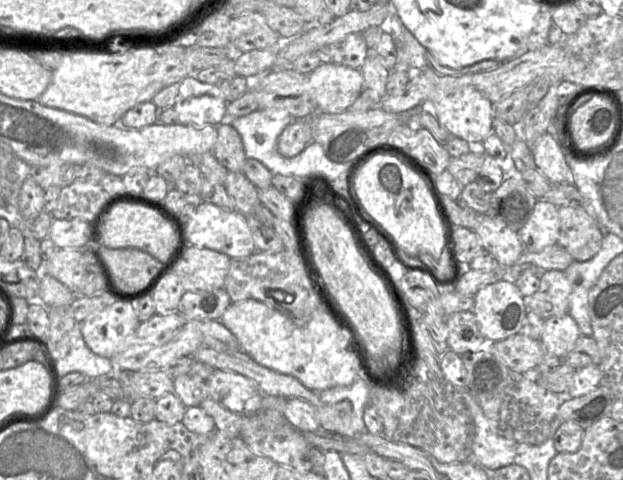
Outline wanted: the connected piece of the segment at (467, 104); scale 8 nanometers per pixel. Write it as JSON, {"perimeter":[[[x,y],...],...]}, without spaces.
{"perimeter":[[[464,87],[434,104],[439,123],[467,143],[483,142],[493,132],[493,103],[473,87]]]}

